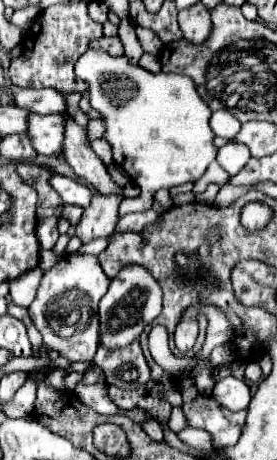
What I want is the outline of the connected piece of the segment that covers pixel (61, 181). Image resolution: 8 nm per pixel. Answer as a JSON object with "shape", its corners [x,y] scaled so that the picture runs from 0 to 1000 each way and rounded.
{"shape":[[[184,380],[177,398],[213,420],[227,441],[314,450],[321,437],[329,437],[329,415],[307,402],[278,398],[271,389],[249,389],[249,385],[227,385],[227,380]]]}

